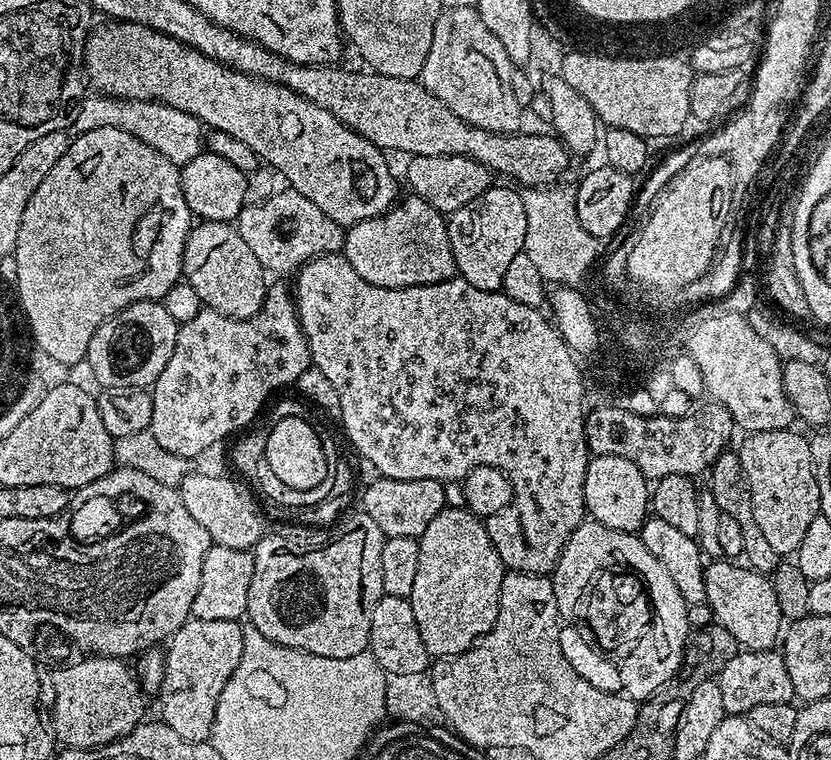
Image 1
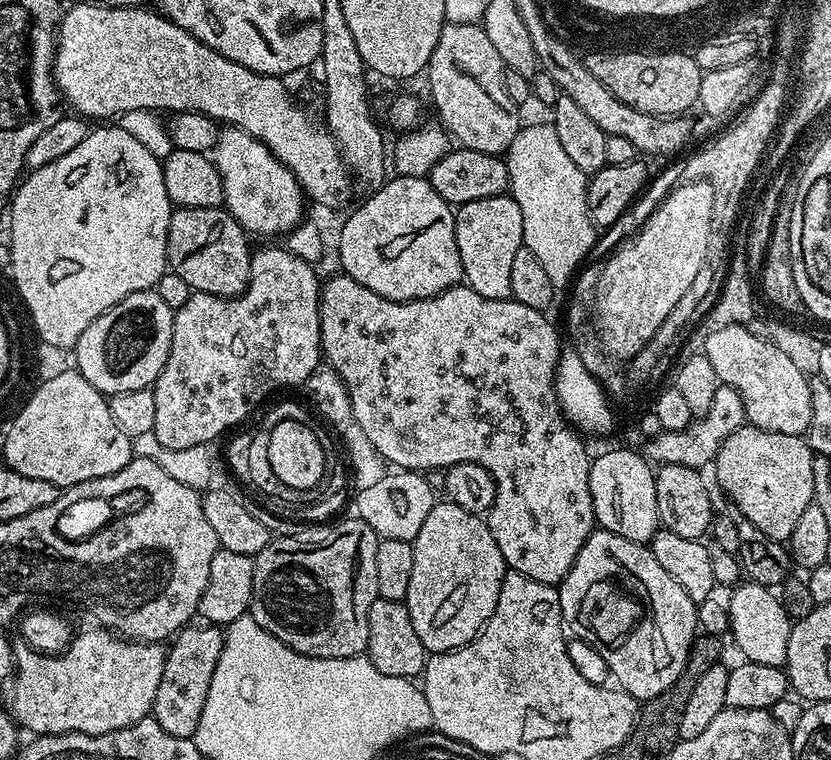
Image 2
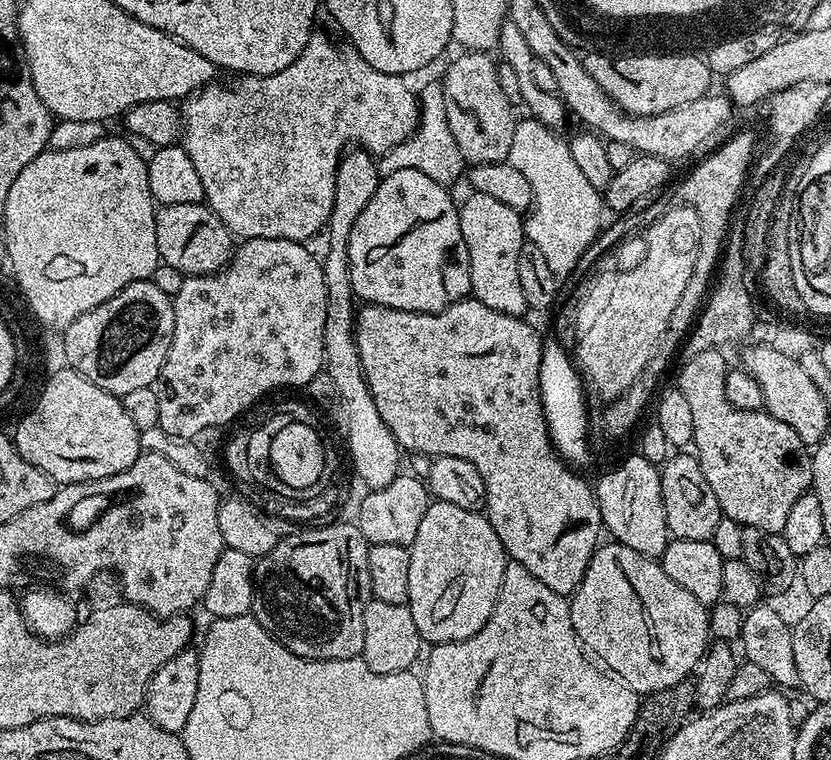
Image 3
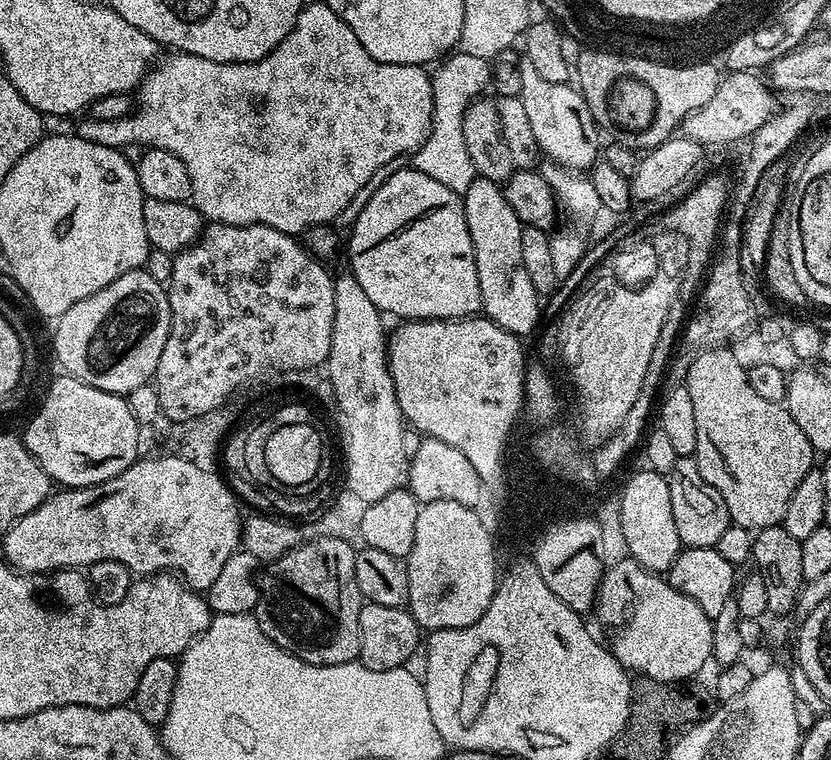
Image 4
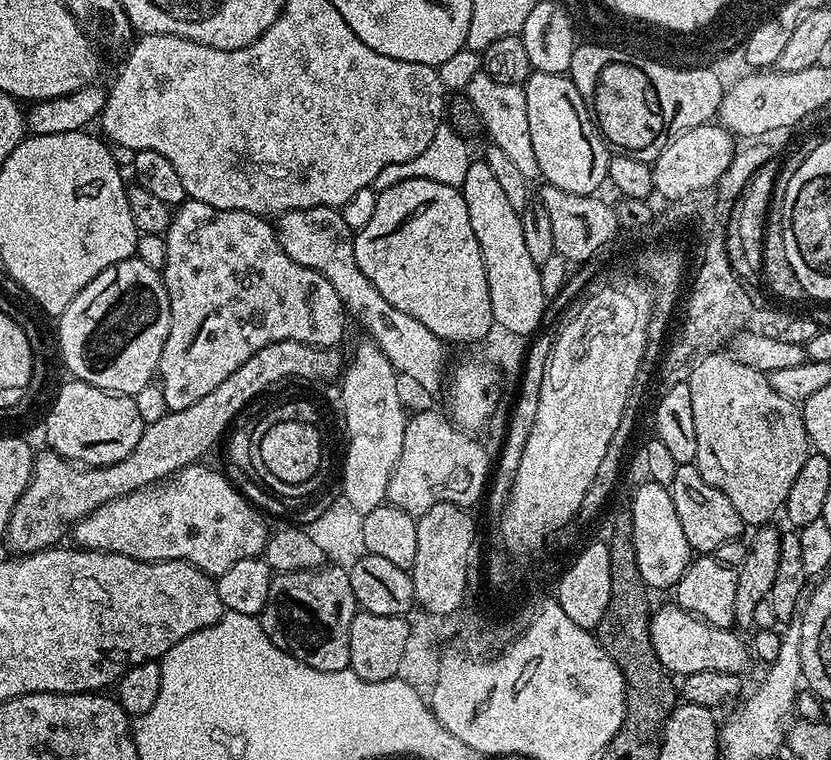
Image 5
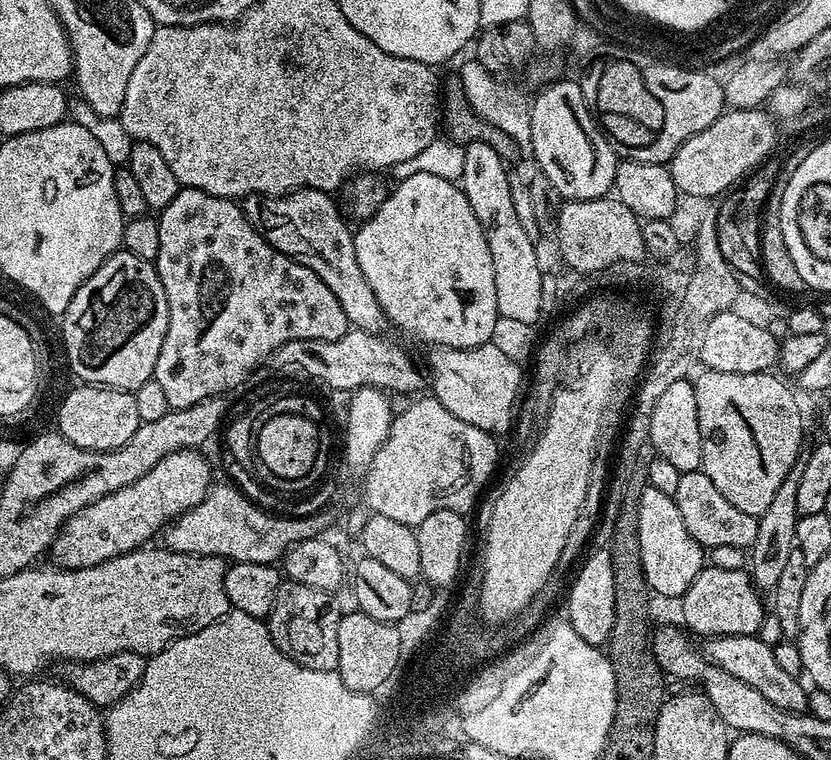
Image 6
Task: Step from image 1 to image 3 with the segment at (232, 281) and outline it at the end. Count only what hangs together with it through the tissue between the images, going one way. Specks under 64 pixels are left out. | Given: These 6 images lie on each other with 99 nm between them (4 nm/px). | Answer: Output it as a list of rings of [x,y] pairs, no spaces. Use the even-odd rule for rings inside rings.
[[[203,202],[157,207],[154,238],[158,238],[161,264],[174,266],[174,270],[184,273],[185,276],[205,276],[211,272],[219,272],[231,260],[234,251],[232,231]]]

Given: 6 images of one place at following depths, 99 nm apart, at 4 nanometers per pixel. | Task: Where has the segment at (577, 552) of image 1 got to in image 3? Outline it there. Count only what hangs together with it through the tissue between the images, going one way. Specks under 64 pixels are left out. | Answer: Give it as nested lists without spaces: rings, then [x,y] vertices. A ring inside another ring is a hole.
[[[604,542],[597,547],[596,553],[590,558],[590,566],[586,566],[586,574],[582,578],[582,582],[570,597],[568,609],[576,631],[576,639],[590,652],[592,648],[591,655],[615,679],[624,681],[637,694],[661,692],[667,688],[683,685],[687,681],[684,679],[688,675],[689,679],[697,671],[700,659],[703,658],[710,643],[709,609],[706,605],[698,602],[698,598],[691,596],[687,590],[682,590],[682,586],[678,586],[678,582],[666,578],[659,559],[643,556],[630,550],[630,546],[622,546],[615,542]],[[626,584],[634,586],[640,592],[642,600],[646,600],[646,602],[654,604],[658,600],[658,596],[662,596],[662,612],[664,614],[662,614],[662,636],[660,636],[662,642],[660,644],[654,644],[652,636],[638,638],[638,624],[636,624],[638,620],[634,620],[634,610],[626,612],[626,594],[628,594]]]

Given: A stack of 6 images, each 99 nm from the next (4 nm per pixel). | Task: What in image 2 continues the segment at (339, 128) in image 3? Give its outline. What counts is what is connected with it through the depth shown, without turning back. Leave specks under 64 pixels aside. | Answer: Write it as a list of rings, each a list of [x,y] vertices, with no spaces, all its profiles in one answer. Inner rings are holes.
[[[224,126],[212,148],[210,159],[222,178],[224,187],[223,207],[244,227],[245,232],[256,236],[276,236],[279,232],[288,234],[305,219],[304,202],[306,195],[292,171],[276,157],[258,138],[246,134],[246,130]]]

